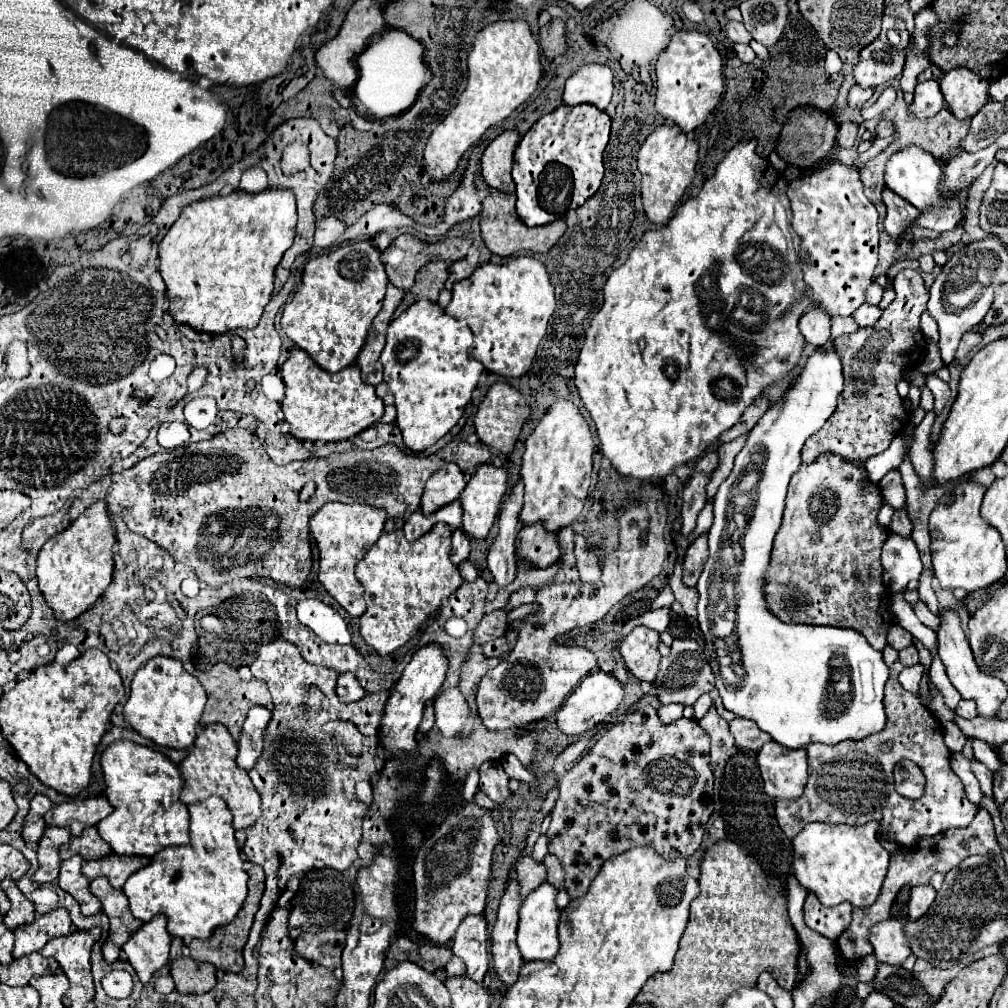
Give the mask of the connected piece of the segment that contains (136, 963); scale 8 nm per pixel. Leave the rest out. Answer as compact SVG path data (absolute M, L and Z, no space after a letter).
M153 916L149 922L141 924L141 928L123 946L129 964L143 984L147 984L151 976L169 960L171 936L165 926L165 916Z

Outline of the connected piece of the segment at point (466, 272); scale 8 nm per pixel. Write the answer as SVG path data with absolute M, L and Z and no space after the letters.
M457 260L457 262L453 262L453 264L451 264L451 272L449 272L449 280L445 282L445 288L451 290L451 286L453 286L455 282L465 280L467 276L471 276L473 270L475 270L475 268L473 268L467 260Z

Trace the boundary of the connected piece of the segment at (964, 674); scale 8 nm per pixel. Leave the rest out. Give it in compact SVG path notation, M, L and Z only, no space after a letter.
M939 610L939 620L941 620L941 624L935 630L935 634L937 634L937 652L939 652L939 658L943 660L943 666L947 670L947 676L949 676L953 688L961 694L963 700L975 700L977 702L979 716L995 718L997 708L1007 698L1007 686L1001 680L997 680L993 676L987 676L977 668L977 664L973 660L973 654L971 654L971 646L965 638L965 632L961 628L961 620L959 620L955 610Z

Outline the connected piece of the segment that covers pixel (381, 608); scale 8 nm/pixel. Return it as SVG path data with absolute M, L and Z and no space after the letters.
M435 524L415 542L407 542L401 530L383 532L375 546L355 566L355 576L365 588L367 600L367 610L359 618L359 630L363 640L379 656L393 654L413 638L419 626L439 610L441 602L463 584L457 566L449 558L449 550L451 528L447 524Z

